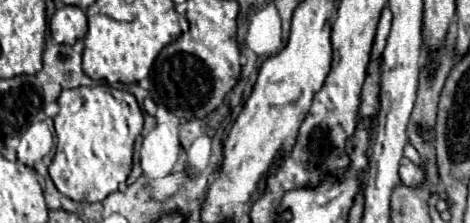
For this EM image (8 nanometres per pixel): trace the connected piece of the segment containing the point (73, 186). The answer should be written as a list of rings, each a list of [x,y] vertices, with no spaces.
[[[108,84],[100,86],[78,86],[62,90],[60,112],[54,116],[56,128],[56,154],[48,166],[54,186],[68,198],[76,202],[102,202],[108,194],[116,192],[122,182],[126,182],[132,170],[134,140],[140,136],[144,124],[142,110],[130,92],[116,90]]]

